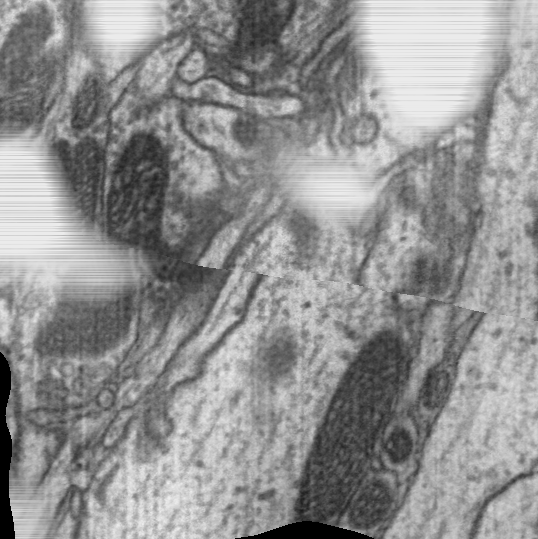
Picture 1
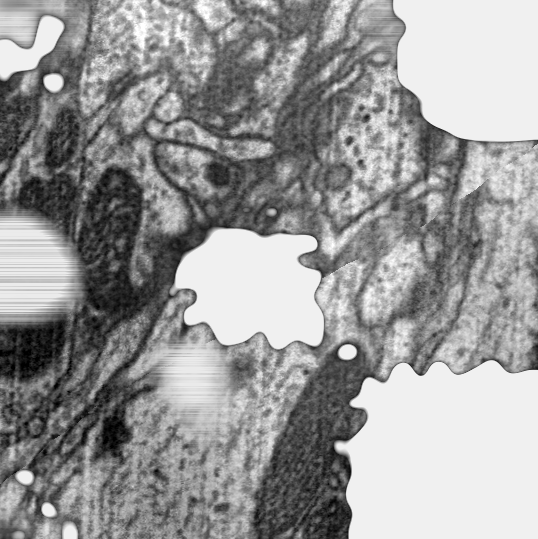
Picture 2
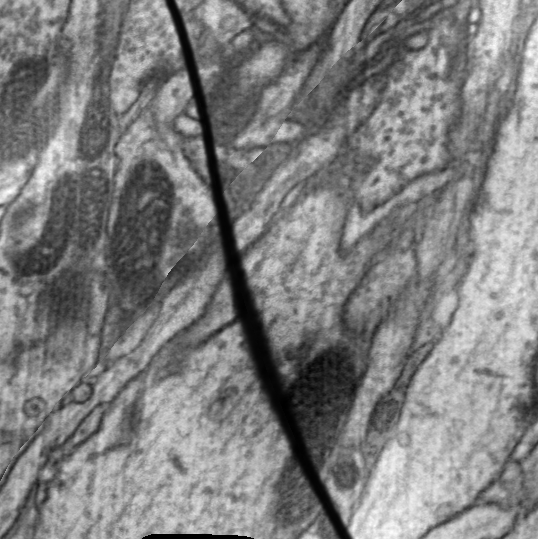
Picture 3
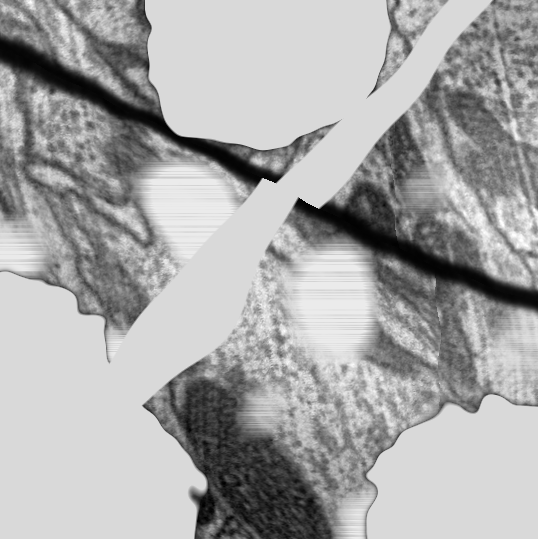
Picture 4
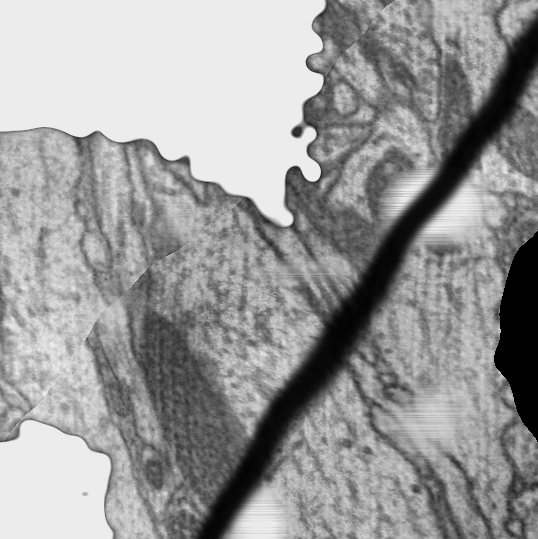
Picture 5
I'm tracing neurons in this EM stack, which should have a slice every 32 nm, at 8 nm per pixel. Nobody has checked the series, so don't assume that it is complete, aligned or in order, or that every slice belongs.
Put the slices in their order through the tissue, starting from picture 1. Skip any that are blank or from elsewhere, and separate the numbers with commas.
1, 2, 3, 4, 5

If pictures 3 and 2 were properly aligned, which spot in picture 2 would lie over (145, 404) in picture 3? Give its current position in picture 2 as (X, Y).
(124, 416)

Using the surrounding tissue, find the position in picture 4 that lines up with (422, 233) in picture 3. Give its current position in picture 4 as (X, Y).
(63, 236)

